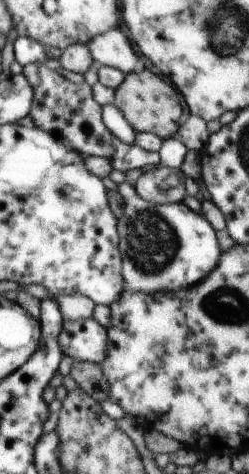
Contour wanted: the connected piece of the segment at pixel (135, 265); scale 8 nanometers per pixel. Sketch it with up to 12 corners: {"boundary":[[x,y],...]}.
{"boundary":[[129,181],[119,246],[127,286],[197,286],[221,261],[215,230],[183,201]]}

